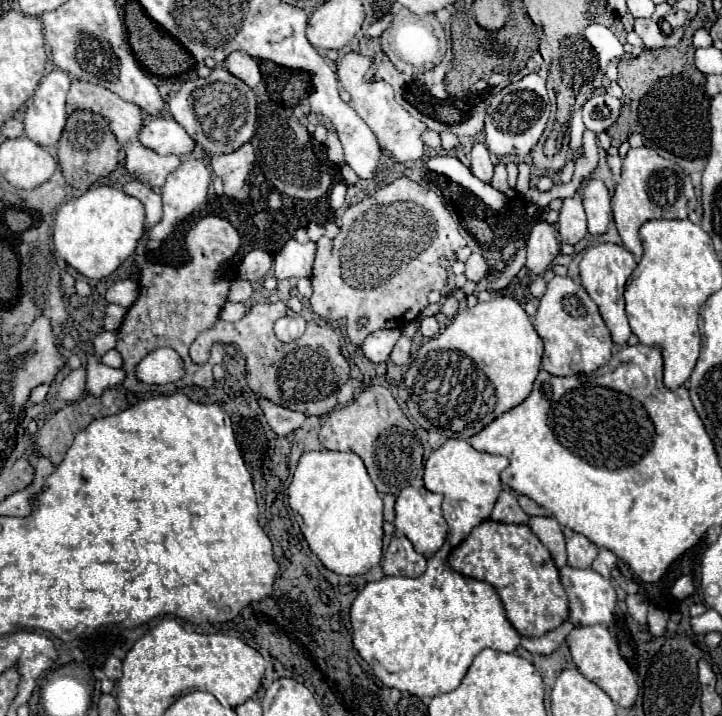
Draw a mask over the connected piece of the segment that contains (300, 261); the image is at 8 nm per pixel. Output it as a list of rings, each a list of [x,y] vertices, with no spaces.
[[[290,239],[274,259],[274,277],[278,281],[290,277],[310,277],[314,263],[316,243],[298,243]]]

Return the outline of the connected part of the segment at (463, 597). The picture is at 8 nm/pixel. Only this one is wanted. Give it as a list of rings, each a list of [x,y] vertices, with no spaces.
[[[448,545],[428,559],[428,567],[420,577],[398,575],[368,583],[350,607],[354,647],[386,687],[394,687],[416,697],[436,697],[454,691],[460,685],[470,663],[482,649],[490,647],[494,651],[512,653],[520,643],[520,635],[508,623],[494,587],[486,581],[470,579],[452,571],[446,557]]]

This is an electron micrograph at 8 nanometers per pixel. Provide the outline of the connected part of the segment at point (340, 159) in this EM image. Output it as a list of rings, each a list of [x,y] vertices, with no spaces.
[[[334,129],[328,131],[328,137],[326,137],[324,145],[330,161],[333,161],[333,163],[338,166],[345,164],[343,148],[342,145],[340,145],[340,139],[338,139],[338,135],[336,135]]]

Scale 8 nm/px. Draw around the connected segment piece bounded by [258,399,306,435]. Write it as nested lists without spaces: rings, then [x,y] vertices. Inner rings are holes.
[[[258,399],[258,401],[260,401],[260,407],[264,411],[264,417],[266,417],[268,425],[272,427],[272,431],[276,435],[288,435],[288,433],[300,429],[302,423],[306,421],[304,413],[296,413],[296,411],[278,407],[268,399]]]

